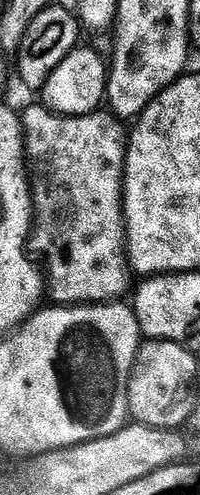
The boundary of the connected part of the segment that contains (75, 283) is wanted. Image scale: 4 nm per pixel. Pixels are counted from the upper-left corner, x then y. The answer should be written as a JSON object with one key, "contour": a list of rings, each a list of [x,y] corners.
{"contour":[[[45,106],[30,108],[20,116],[22,122],[22,134],[26,142],[26,159],[28,161],[28,176],[33,187],[46,188],[43,192],[35,191],[32,196],[32,212],[36,219],[30,229],[29,239],[38,243],[40,251],[46,255],[46,268],[44,276],[48,281],[48,296],[55,305],[58,306],[81,306],[84,304],[105,304],[117,301],[126,292],[126,287],[130,284],[132,269],[128,263],[128,253],[126,251],[126,217],[124,215],[124,177],[126,175],[126,150],[124,143],[124,132],[122,136],[123,121],[106,110],[89,112],[87,116],[59,116],[57,112],[50,111]]]}

